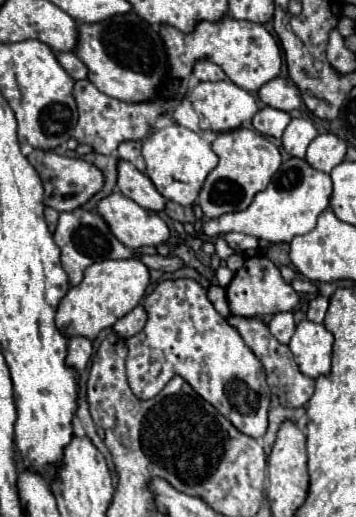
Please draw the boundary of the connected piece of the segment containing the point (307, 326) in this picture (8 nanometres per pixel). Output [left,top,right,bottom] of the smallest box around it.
[289,319,333,377]

